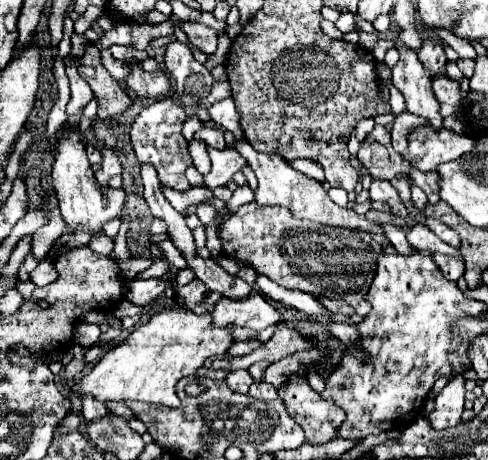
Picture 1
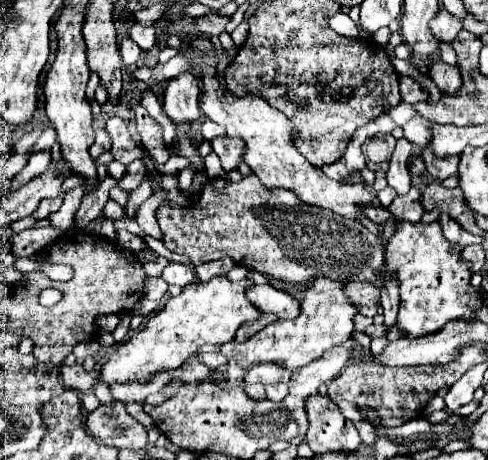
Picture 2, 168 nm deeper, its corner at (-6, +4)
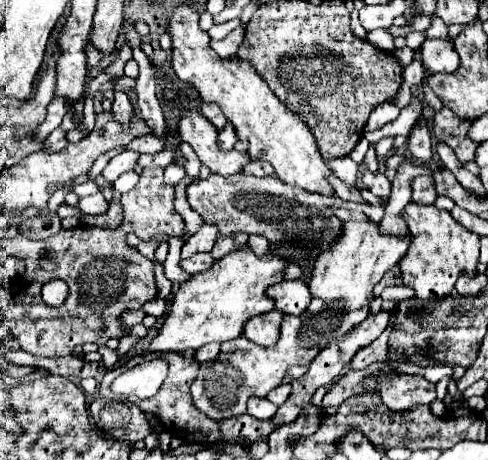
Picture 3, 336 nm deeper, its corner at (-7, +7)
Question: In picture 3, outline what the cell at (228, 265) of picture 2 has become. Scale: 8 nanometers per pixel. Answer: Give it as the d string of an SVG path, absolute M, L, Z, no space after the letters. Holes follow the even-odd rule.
M241 233L239 237L219 237L215 247L211 249L211 257L215 257L215 261L219 261L227 253L235 253L243 247L247 247L247 235L245 233Z

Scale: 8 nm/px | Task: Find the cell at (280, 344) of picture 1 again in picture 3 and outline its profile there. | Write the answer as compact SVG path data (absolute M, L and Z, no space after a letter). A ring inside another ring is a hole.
M347 221L343 223L343 233L337 239L337 243L331 247L331 251L321 253L315 261L315 269L309 281L309 291L311 291L311 305L309 309L295 317L295 315L285 315L281 323L281 333L279 341L273 347L261 347L245 337L237 337L235 341L227 341L221 345L221 353L207 363L201 363L199 375L191 385L191 395L195 401L195 407L203 411L211 419L227 419L227 417L237 417L245 413L245 403L249 397L265 397L273 387L277 387L285 371L293 365L309 365L313 357L333 339L343 337L349 333L355 325L359 325L363 319L367 319L369 313L369 303L373 301L373 287L375 283L381 281L381 277L393 269L399 259L407 253L409 239L407 237L389 237L379 233L379 225L373 221Z

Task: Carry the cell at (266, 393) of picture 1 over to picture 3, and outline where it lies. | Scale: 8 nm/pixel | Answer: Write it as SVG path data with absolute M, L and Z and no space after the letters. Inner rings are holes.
M285 383L285 385L275 387L275 389L267 395L267 399L269 399L271 403L275 403L275 405L281 405L281 403L289 397L289 393L291 393L291 385L289 385L289 383Z

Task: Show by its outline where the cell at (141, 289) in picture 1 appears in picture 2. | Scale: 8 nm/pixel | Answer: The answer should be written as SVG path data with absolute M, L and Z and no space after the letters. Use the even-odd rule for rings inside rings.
M168 264L164 268L164 274L162 278L168 282L168 284L178 284L178 286L186 286L186 284L192 284L196 280L196 272L192 266L184 266L184 264Z

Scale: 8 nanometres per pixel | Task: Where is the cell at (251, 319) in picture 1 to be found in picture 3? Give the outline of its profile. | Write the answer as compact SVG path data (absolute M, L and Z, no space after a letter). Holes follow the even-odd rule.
M301 279L279 281L267 287L267 297L271 297L275 301L275 307L287 315L305 313L311 301L307 283L303 283Z

